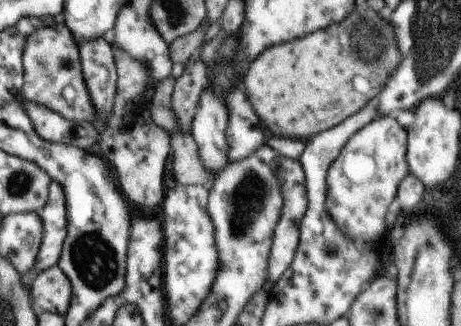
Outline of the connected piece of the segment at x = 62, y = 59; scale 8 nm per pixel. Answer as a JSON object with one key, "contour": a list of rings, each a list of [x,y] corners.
{"contour":[[[65,22],[47,23],[29,35],[25,42],[22,60],[25,81],[21,90],[21,102],[29,100],[42,103],[71,121],[90,122],[97,118],[81,69],[79,46]]]}

